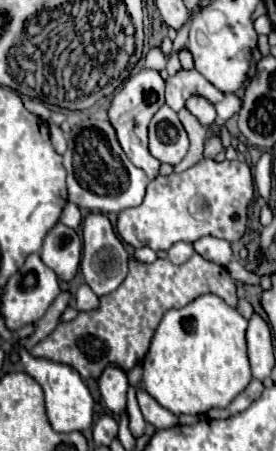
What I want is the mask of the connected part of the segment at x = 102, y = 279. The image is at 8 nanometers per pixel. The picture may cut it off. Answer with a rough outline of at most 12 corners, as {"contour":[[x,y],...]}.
{"contour":[[109,218],[83,220],[85,282],[97,296],[127,276],[127,250]]}

